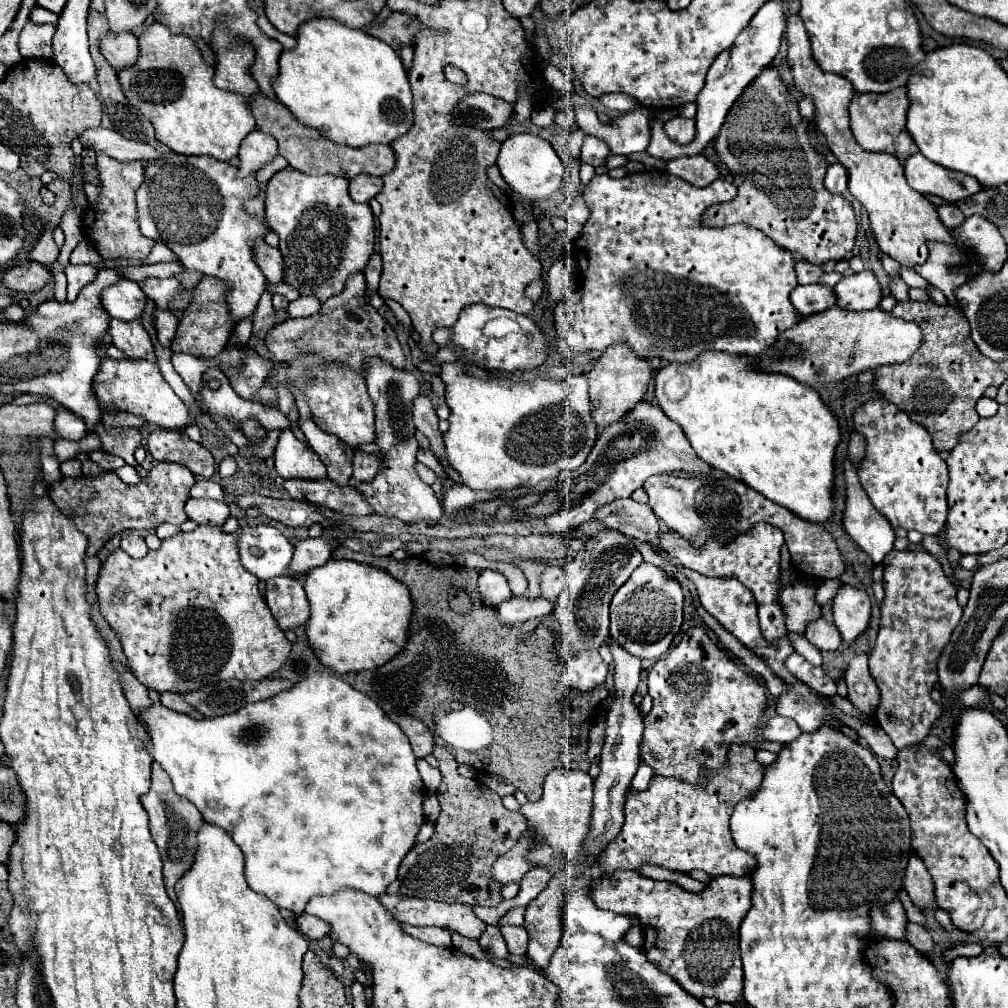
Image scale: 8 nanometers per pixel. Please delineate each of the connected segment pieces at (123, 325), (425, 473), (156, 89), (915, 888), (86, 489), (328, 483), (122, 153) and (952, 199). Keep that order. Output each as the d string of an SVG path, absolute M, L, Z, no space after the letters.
M111 319L109 325L111 343L121 349L129 359L145 359L153 351L153 341L141 321Z
M415 463L415 471L417 471L419 479L421 479L423 483L427 483L427 485L433 485L433 483L435 483L435 479L437 479L437 475L435 475L429 467L425 467L423 463Z
M149 25L139 37L139 59L133 67L117 71L129 105L137 107L155 127L159 143L181 155L209 155L219 161L231 161L245 135L255 129L249 107L237 93L213 85L213 67L209 67L199 49L187 35L171 35L161 25Z
M913 853L909 859L903 885L905 885L911 901L919 909L927 909L933 905L933 901L935 901L933 881L931 881L931 875L929 875L925 863L921 863L921 857L917 853Z
M159 463L149 471L149 477L139 485L125 485L113 471L107 471L99 477L75 477L61 479L51 485L49 497L57 507L71 519L75 519L75 527L87 535L89 547L87 555L93 557L113 535L127 529L155 529L161 523L173 523L181 526L188 520L183 505L189 499L189 489L195 485L193 473L179 463Z
M289 479L283 483L289 495L297 501L309 501L319 507L340 511L343 515L371 515L373 509L365 497L353 487L337 487L331 479L305 481Z
M87 129L81 135L83 147L89 147L93 151L103 151L109 157L121 161L121 163L133 163L133 161L157 161L163 153L159 153L157 147L139 143L139 141L127 141L113 129Z
M913 153L909 159L905 159L903 169L907 183L915 191L923 195L937 195L947 203L957 203L981 191L981 183L977 183L977 179L971 175L939 167L921 153Z

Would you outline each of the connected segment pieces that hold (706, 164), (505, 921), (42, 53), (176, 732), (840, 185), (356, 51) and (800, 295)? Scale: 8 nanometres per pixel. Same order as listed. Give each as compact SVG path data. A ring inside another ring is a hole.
M705 155L671 159L665 163L665 169L667 169L667 173L681 177L695 187L707 187L709 183L713 183L719 177L717 165L711 163Z
M513 907L499 919L499 925L523 925L523 915L525 907Z
M27 23L19 37L19 51L23 57L53 59L51 39L55 35L55 25L35 25Z
M325 671L309 673L295 685L297 687L291 687L289 691L281 691L269 699L249 703L235 713L225 713L213 719L193 719L185 713L167 709L161 703L151 703L145 711L141 711L141 715L137 715L137 719L147 731L145 741L149 745L153 759L171 775L175 793L189 799L201 811L207 823L225 829L235 841L235 845L239 845L239 849L243 851L247 885L253 891L265 895L277 907L289 909L295 915L301 915L307 901L315 895L333 895L339 889L357 889L371 897L379 897L381 893L385 893L387 885L397 879L399 863L407 855L407 851L415 845L419 827L425 821L423 807L421 807L425 787L417 771L417 757L407 741L407 735L381 711L381 707L377 707L377 703L373 703L373 699L369 699L369 695L357 691L347 681Z
M833 163L827 169L825 189L829 193L839 193L839 195L843 195L847 191L847 171L845 171L845 167L839 167L839 163Z
M329 17L301 23L297 47L281 51L279 75L273 79L273 91L299 123L319 131L319 135L325 135L329 141L347 147L365 147L369 143L389 145L399 135L405 135L413 123L413 95L399 55L387 43L381 43L381 39Z
M799 285L791 291L791 303L799 315L815 315L817 311L825 311L837 303L833 289L823 285Z

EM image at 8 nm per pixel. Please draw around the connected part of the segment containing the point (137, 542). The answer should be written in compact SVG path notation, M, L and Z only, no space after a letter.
M129 533L121 539L121 549L127 551L131 557L145 557L149 551L143 535L135 535L135 533Z

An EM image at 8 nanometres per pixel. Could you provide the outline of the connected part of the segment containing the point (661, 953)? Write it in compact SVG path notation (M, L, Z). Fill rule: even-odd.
M615 871L611 877L601 877L593 881L589 889L591 901L599 909L609 909L613 913L637 915L643 935L645 953L651 961L657 961L661 971L669 973L687 993L697 999L715 997L725 1003L743 1003L743 967L739 957L739 923L751 907L753 883L751 877L715 877L703 893L689 893L671 881L653 881L637 875L637 871Z

